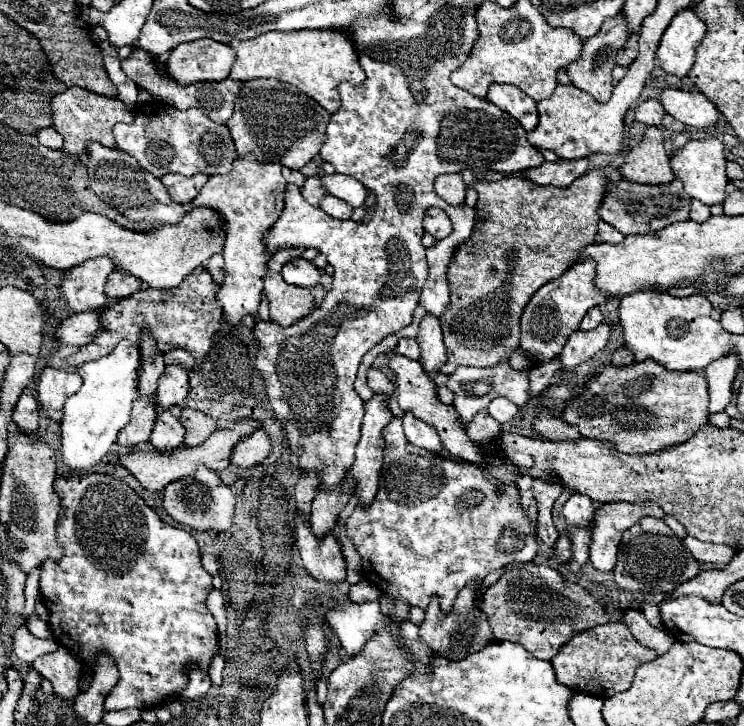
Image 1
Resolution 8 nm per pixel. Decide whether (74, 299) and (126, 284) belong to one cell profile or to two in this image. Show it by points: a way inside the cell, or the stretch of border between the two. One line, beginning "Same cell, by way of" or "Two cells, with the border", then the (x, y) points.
Two cells, with the border (107, 296), (105, 292), (105, 286), (108, 277), (110, 276), (110, 273), (112, 273), (112, 271), (115, 271), (117, 268)

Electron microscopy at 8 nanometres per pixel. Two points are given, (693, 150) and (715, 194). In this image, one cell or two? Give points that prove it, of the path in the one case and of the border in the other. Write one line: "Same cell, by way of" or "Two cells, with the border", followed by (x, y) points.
Same cell, by way of (703, 175)

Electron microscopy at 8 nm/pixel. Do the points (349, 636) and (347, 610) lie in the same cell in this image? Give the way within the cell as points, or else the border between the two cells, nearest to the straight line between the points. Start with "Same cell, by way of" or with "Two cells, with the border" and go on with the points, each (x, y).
Same cell, by way of (353, 622)

